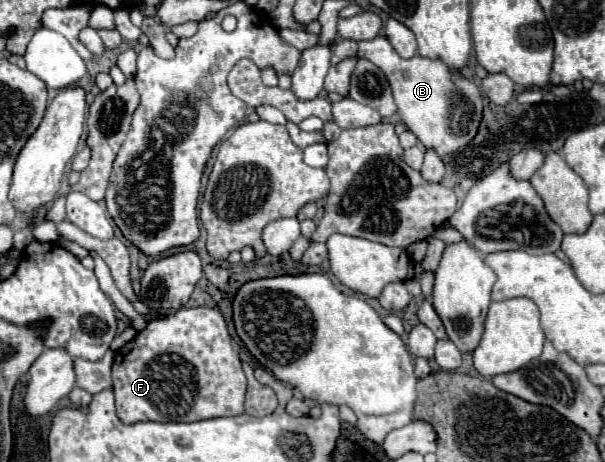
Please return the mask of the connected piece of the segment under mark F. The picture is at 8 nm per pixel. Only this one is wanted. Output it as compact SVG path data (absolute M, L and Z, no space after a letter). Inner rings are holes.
M209 306L181 308L181 310L173 312L173 314L167 314L165 318L157 318L157 320L147 322L145 330L141 330L129 344L125 344L123 350L115 352L115 362L113 362L113 392L115 392L117 416L125 424L133 424L133 422L143 422L143 420L155 420L155 422L195 422L195 420L205 420L205 418L243 414L243 400L246 398L248 380L245 378L239 354L240 345L229 336L227 324L223 320L223 314L217 308L209 308Z

